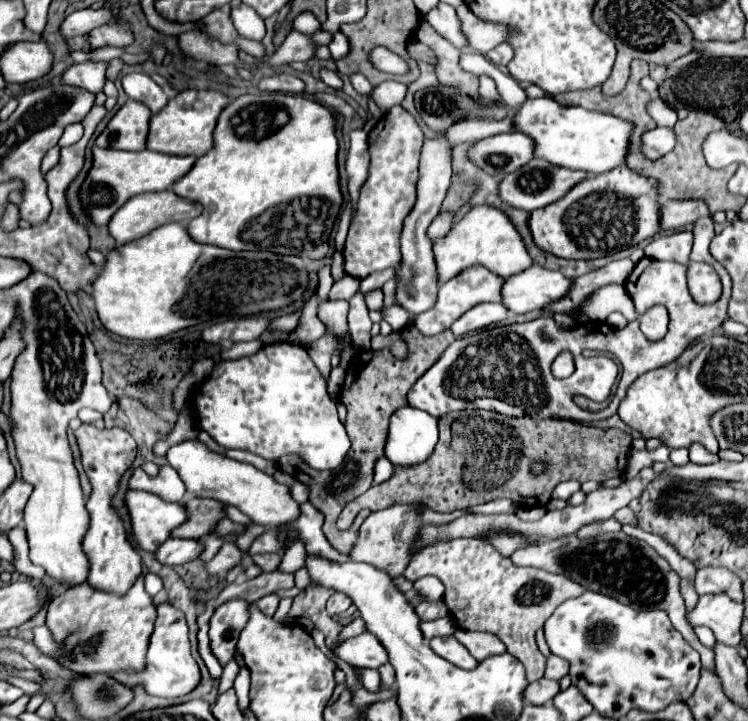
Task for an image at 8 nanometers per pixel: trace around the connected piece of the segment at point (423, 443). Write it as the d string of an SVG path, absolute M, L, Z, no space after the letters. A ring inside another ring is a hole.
M403 406L391 416L385 456L393 466L417 466L425 462L437 444L437 418Z

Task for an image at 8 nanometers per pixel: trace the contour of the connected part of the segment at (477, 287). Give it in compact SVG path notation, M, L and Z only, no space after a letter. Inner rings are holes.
M475 264L471 268L465 268L463 272L459 272L457 276L453 276L451 280L443 282L441 288L439 288L439 300L437 304L427 310L427 312L421 312L417 316L413 316L413 324L419 332L423 332L423 336L435 336L439 332L443 332L445 328L449 328L457 318L461 318L471 306L475 304L481 304L481 302L501 302L503 296L501 296L501 288L505 284L505 278L493 274L491 270L487 270L485 266L481 264Z

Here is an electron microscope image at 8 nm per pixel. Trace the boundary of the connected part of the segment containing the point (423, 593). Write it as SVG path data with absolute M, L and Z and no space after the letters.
M425 576L423 580L417 580L415 590L423 600L429 600L429 602L439 602L443 596L443 584L439 584L439 580L435 580L433 576L429 578Z

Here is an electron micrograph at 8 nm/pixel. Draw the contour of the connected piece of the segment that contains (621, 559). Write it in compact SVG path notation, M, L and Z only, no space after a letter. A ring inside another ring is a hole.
M605 532L585 540L581 540L579 536L567 536L567 538L519 548L517 552L511 554L511 560L515 566L533 566L533 568L547 570L551 574L565 574L567 578L581 584L585 590L607 594L633 608L665 610L673 626L701 654L701 664L705 668L715 670L713 650L705 648L699 642L693 626L685 618L685 602L679 592L679 580L681 580L679 574L649 544L627 536L625 532Z

